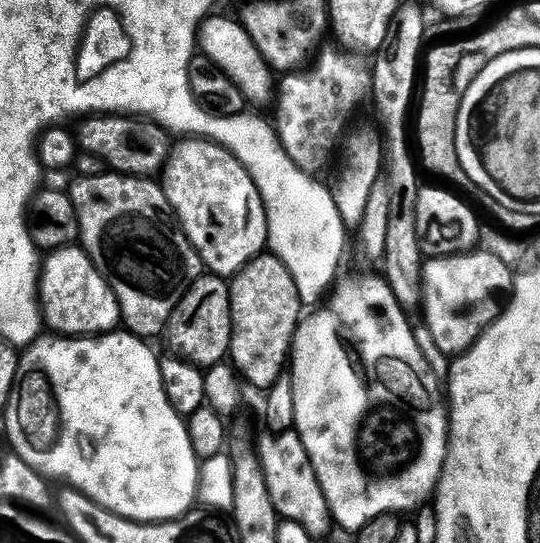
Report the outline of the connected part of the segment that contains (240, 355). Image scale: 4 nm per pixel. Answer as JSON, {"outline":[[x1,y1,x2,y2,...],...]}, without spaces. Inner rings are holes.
{"outline":[[261,254,255,256,245,268,241,268,239,272,236,273,234,279,230,284,232,290,232,351,230,353,231,363,234,365,237,373,245,381,247,379,250,383,253,384,256,388,268,388,277,383,283,377,283,372,286,372,286,369,290,364,290,357,292,355,292,343,294,342,294,338,296,337,296,330,300,327,300,322,302,319,302,311,300,312,300,307,302,307,302,301,300,299,300,291,298,290,298,286,296,285,296,280,292,276,290,270,286,267,286,265,279,260,274,254]]}

